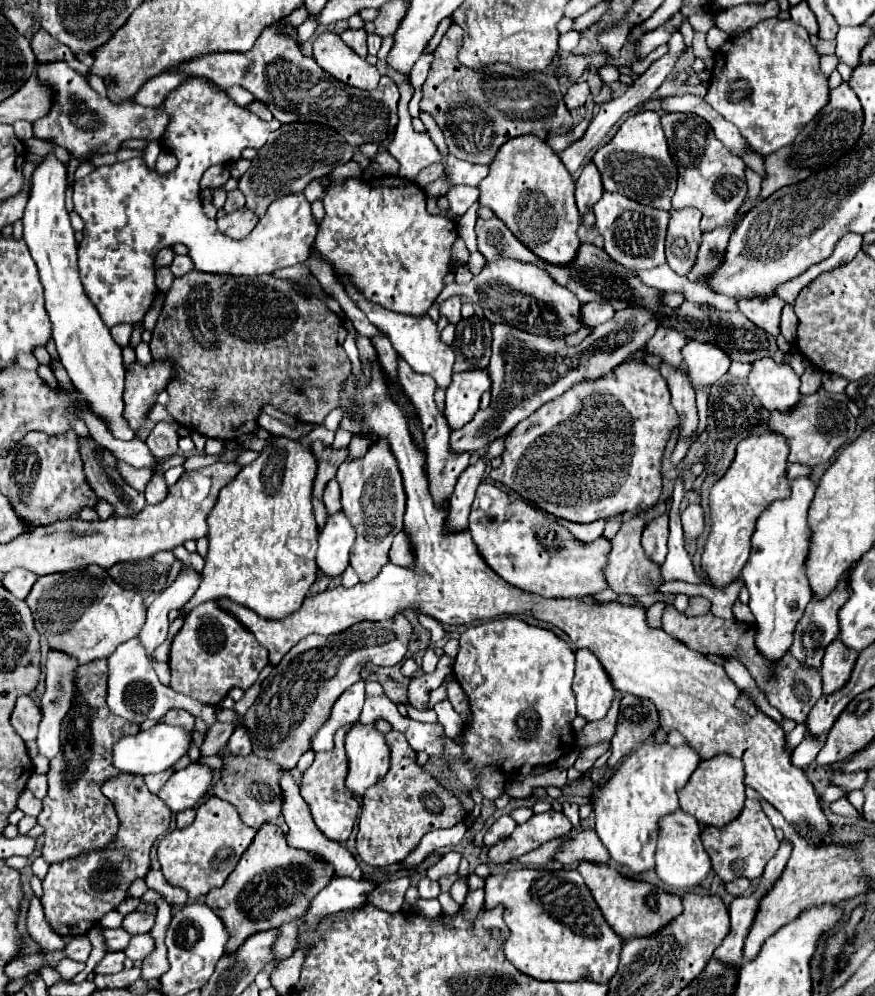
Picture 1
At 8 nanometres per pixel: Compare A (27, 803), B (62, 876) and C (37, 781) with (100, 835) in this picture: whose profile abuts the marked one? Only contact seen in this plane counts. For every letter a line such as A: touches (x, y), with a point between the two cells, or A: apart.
A: touches (41, 809)
B: touches (117, 817)
C: touches (47, 787)

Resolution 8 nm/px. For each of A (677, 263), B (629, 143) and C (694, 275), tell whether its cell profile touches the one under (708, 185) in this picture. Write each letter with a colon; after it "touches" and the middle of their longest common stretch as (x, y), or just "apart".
A: touches (697, 209)
B: touches (669, 155)
C: touches (718, 227)

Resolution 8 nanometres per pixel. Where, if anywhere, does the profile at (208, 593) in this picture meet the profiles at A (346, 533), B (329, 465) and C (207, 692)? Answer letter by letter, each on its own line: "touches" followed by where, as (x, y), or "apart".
A: touches (315, 551)
B: touches (312, 488)
C: touches (200, 603)

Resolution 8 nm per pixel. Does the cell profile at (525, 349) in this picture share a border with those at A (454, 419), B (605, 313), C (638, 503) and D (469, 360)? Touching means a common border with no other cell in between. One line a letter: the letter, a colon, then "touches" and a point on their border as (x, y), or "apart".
A: touches (466, 423)
B: touches (605, 321)
C: touches (566, 391)
D: touches (490, 346)

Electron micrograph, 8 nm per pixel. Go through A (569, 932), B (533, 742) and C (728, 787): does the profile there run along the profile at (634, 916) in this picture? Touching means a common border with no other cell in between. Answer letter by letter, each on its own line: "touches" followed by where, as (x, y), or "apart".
A: touches (598, 907)
B: apart
C: apart

